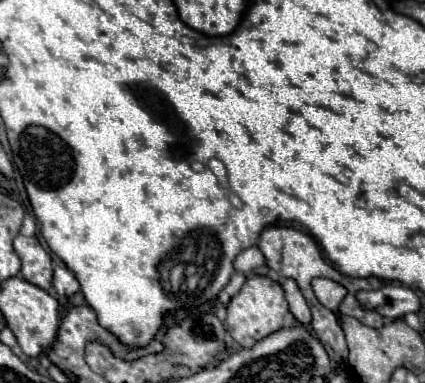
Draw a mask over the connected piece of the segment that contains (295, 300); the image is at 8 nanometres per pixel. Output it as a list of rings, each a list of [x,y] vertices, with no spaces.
[[[284,280],[282,288],[284,288],[284,292],[286,292],[286,300],[288,300],[288,304],[290,304],[290,312],[294,314],[294,318],[296,318],[300,324],[308,326],[310,320],[312,320],[312,316],[310,316],[310,306],[306,304],[306,300],[304,300],[300,288],[296,286],[296,282],[294,282],[294,280]]]

